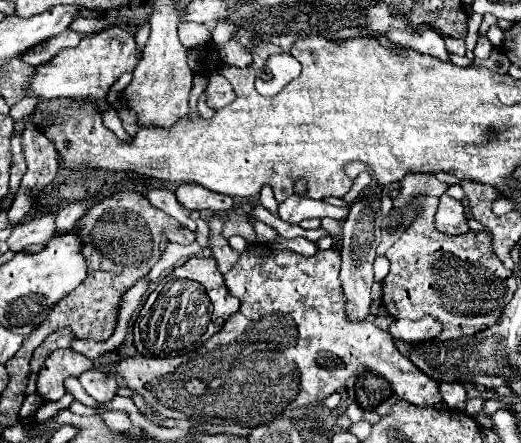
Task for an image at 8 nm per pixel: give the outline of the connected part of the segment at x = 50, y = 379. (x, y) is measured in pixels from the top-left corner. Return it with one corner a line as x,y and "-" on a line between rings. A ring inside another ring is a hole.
67,348
67,350
55,350
55,352
45,360
43,368
39,370
37,392
39,392
45,400
61,400
63,394
65,394
65,390
61,390
65,378
69,378
69,376
81,376
83,372
87,372
87,370
91,370
91,368
99,368
99,370
103,370
99,364
93,364
89,358
85,358
83,354
77,354
77,352
69,350
69,348

